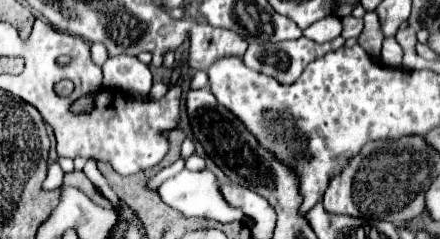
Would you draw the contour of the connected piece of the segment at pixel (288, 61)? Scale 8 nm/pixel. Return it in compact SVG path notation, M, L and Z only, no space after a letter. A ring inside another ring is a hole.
M304 35L294 41L276 41L276 43L252 43L244 55L244 63L250 69L262 71L274 77L280 83L294 83L306 65L328 51L336 51L344 45L342 37L336 37L328 43L316 43Z

